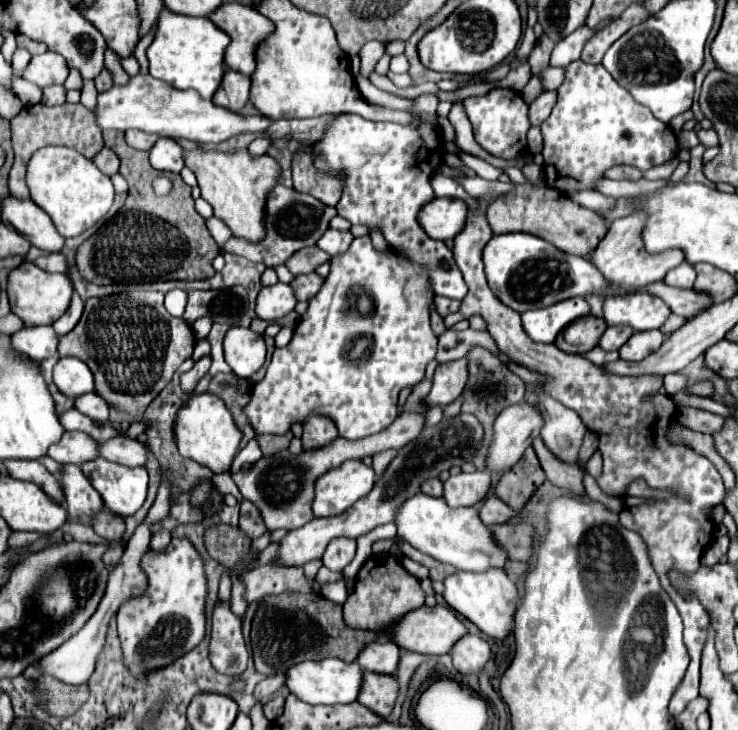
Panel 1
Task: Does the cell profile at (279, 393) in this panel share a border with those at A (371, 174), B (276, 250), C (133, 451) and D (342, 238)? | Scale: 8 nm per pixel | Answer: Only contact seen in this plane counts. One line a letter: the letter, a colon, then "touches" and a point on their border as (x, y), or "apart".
A: touches (418, 265)
B: apart
C: apart
D: touches (346, 250)

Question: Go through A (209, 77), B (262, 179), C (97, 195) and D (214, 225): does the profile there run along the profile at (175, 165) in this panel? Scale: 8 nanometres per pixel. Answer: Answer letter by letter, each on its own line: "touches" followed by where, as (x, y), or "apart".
A: apart
B: touches (183, 158)
C: apart
D: apart

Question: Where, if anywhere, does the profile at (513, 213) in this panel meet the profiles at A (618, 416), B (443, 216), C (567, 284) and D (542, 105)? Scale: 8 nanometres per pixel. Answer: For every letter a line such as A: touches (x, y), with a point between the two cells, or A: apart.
A: touches (487, 219)
B: apart
C: touches (543, 239)
D: apart

